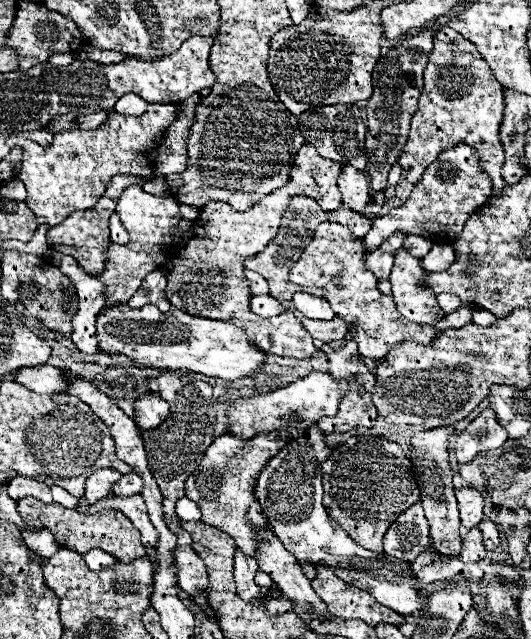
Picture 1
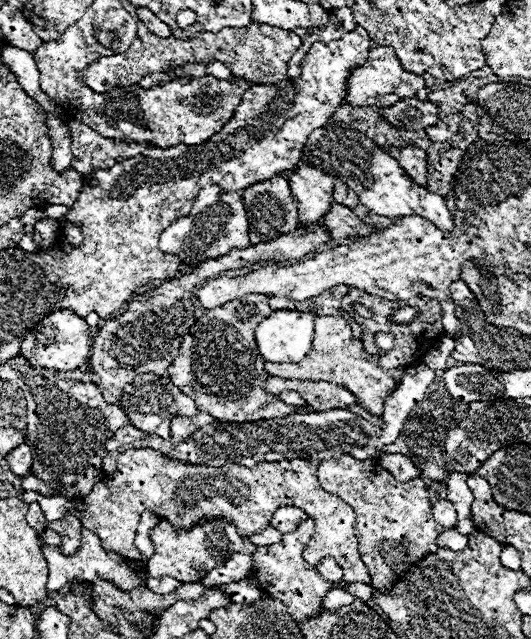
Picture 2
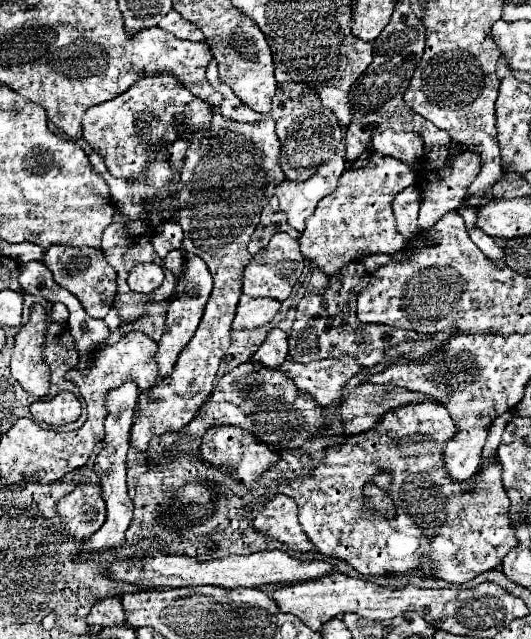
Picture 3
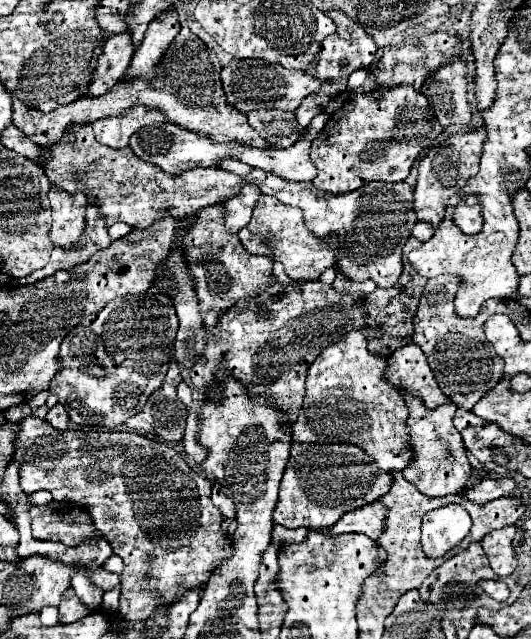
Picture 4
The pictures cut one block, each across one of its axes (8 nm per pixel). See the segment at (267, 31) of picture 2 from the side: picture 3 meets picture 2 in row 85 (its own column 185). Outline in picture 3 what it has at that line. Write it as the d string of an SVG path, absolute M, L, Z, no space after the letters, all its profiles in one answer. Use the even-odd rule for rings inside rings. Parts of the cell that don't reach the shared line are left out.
M156 74L140 78L124 94L98 104L96 110L88 110L82 126L86 142L104 156L106 168L114 178L134 182L144 176L146 184L158 190L154 202L162 202L170 196L168 188L172 184L172 162L168 160L168 146L180 140L182 132L196 132L204 126L210 126L212 114L214 108L206 106L206 102L200 98L194 98L194 94L190 94L190 90L186 90L172 74Z

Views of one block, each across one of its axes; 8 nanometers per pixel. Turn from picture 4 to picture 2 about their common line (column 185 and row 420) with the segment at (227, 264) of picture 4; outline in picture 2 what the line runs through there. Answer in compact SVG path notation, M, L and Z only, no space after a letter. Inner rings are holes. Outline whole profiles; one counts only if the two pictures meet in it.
M244 296L222 308L206 310L182 338L180 354L168 368L170 380L196 402L198 410L208 412L216 420L266 420L294 412L262 388L262 380L266 380L268 372L258 354L254 328L272 312L268 298L270 296Z

